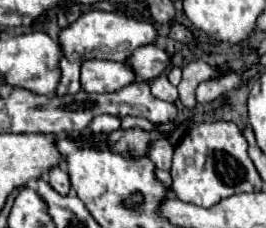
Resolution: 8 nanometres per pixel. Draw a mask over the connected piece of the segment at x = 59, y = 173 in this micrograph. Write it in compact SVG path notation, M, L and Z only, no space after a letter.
M53 167L49 171L49 185L59 193L59 195L67 195L71 191L71 183L69 183L69 175L65 173L63 167Z

